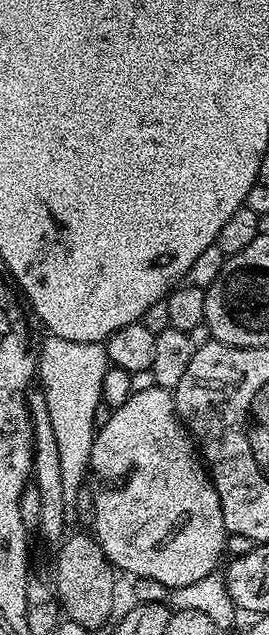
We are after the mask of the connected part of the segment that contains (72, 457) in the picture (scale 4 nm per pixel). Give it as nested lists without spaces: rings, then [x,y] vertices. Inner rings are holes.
[[[51,335],[42,340],[37,351],[37,383],[45,393],[49,405],[49,418],[53,421],[53,434],[61,461],[61,489],[64,489],[65,513],[71,517],[76,512],[77,489],[88,482],[93,441],[97,430],[95,414],[103,403],[101,381],[109,366],[107,349],[103,343],[65,341]]]

